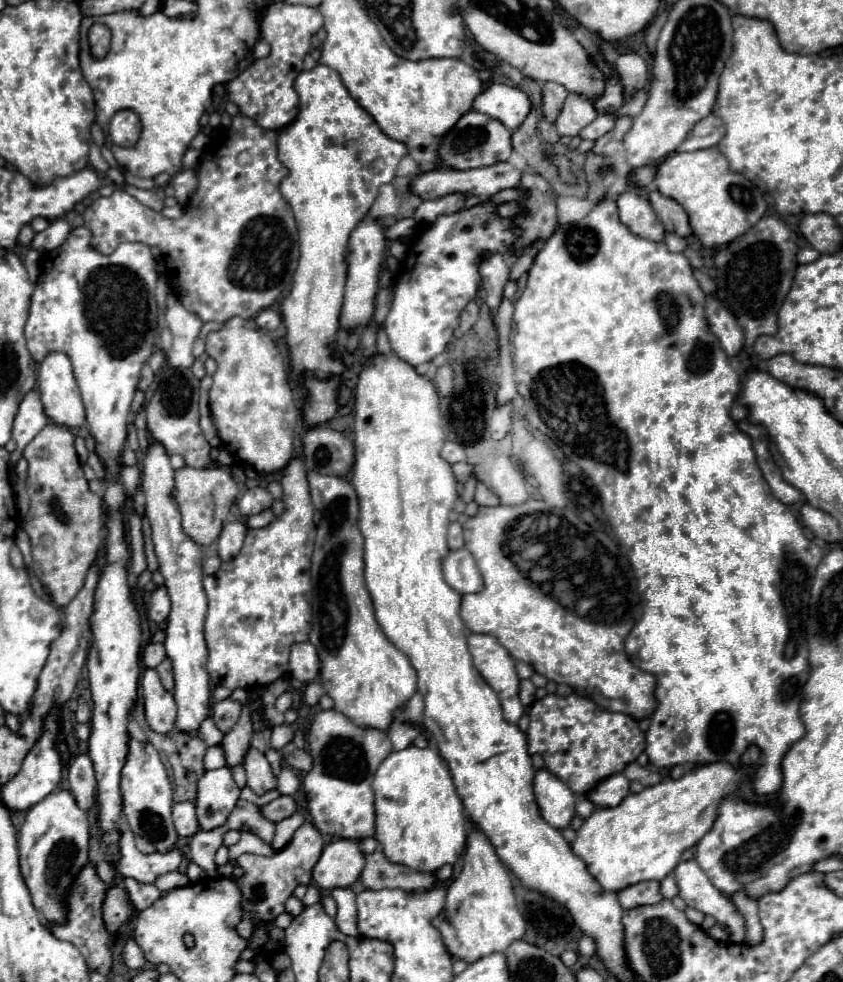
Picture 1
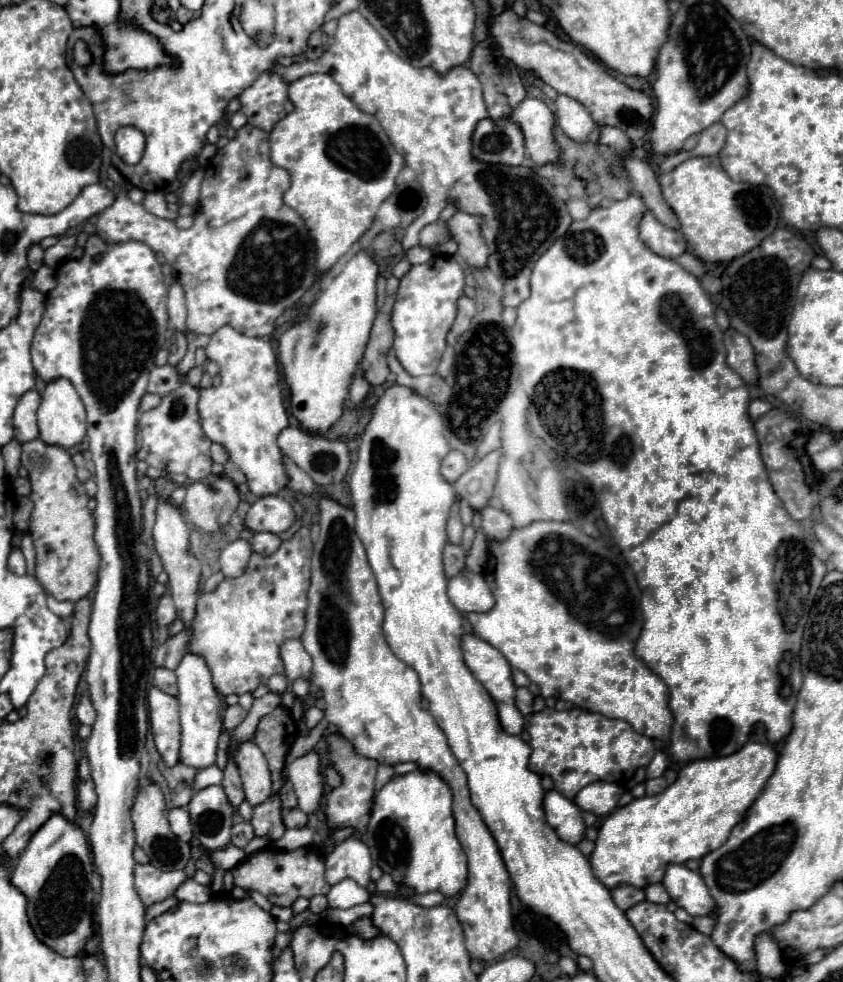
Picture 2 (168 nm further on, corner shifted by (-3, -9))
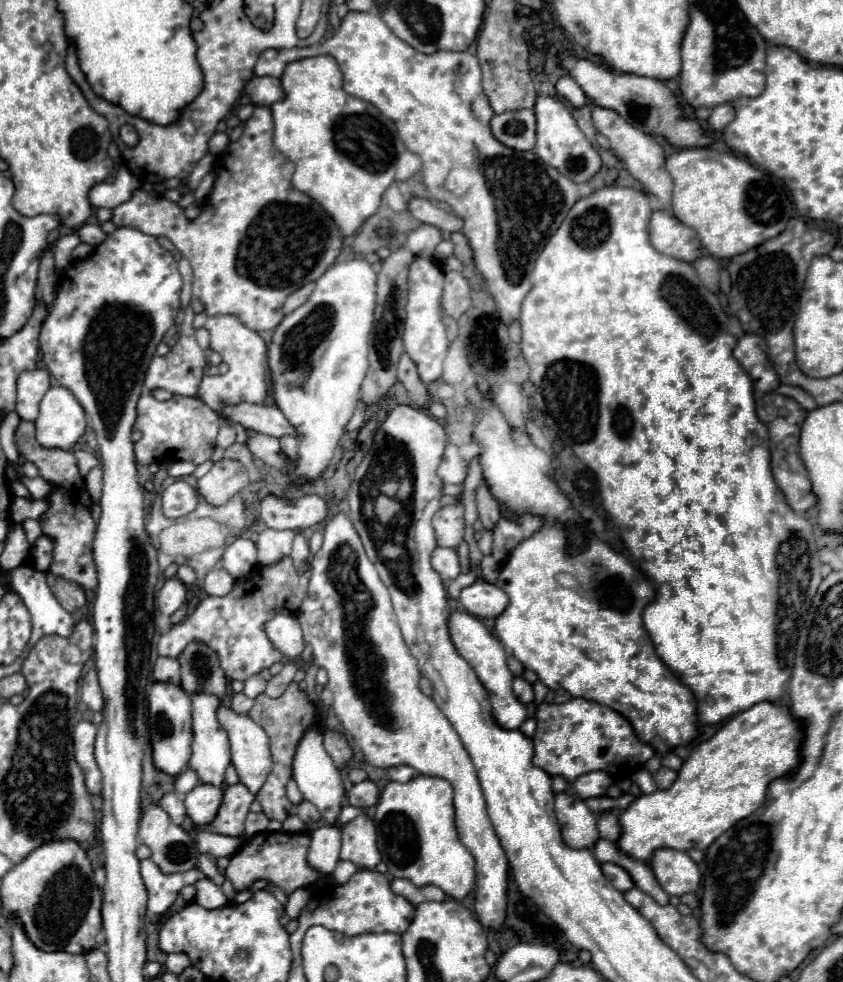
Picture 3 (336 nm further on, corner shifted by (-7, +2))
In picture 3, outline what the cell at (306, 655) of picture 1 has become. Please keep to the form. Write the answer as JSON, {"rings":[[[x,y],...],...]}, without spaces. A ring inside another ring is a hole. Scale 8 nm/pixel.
{"rings":[[[278,613],[266,623],[266,635],[276,649],[280,649],[288,659],[298,659],[304,651],[304,637],[298,619],[290,613]]]}

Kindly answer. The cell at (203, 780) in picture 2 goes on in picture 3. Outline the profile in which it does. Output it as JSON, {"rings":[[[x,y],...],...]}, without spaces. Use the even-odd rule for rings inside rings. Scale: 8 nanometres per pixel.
{"rings":[[[186,769],[186,771],[182,771],[182,773],[178,775],[174,787],[176,787],[178,793],[188,793],[188,791],[192,791],[198,783],[200,783],[200,779],[198,779],[196,771],[194,771],[194,769]]]}

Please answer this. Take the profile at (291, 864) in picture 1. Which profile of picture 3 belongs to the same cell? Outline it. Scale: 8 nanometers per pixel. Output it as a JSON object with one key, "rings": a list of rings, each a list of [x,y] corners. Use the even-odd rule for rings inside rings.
{"rings":[[[284,831],[258,833],[246,839],[246,843],[230,857],[230,865],[226,867],[224,875],[232,881],[236,891],[248,889],[248,885],[252,885],[256,879],[266,879],[274,883],[278,889],[282,889],[286,895],[290,895],[292,891],[300,887],[308,887],[316,883],[320,877],[324,877],[324,873],[308,865],[308,859],[306,859],[308,845],[310,845],[310,833],[294,833],[294,835]]]}

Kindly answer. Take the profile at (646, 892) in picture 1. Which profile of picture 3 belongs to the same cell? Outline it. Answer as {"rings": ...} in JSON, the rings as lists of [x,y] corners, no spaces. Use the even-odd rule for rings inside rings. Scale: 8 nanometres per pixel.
{"rings":[[[604,863],[604,865],[602,865],[602,871],[604,871],[606,879],[608,879],[620,893],[626,893],[628,889],[634,887],[634,881],[632,881],[630,873],[628,873],[624,867],[620,867],[620,865],[616,865],[616,863]]]}

